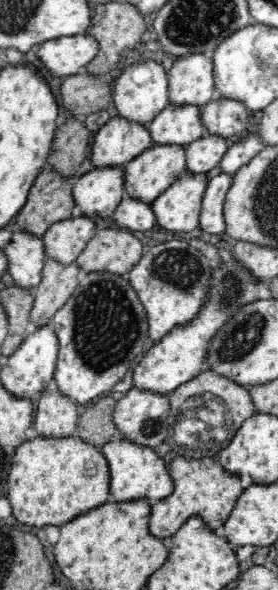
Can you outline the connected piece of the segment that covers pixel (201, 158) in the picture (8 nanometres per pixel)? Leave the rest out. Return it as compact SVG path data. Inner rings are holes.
M210 134L185 147L186 171L189 174L206 174L216 168L228 150L226 139Z

